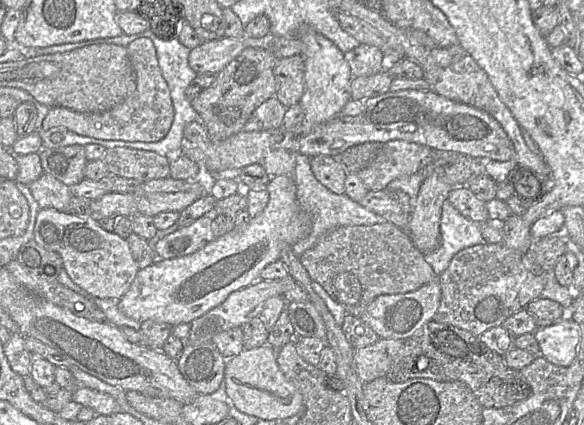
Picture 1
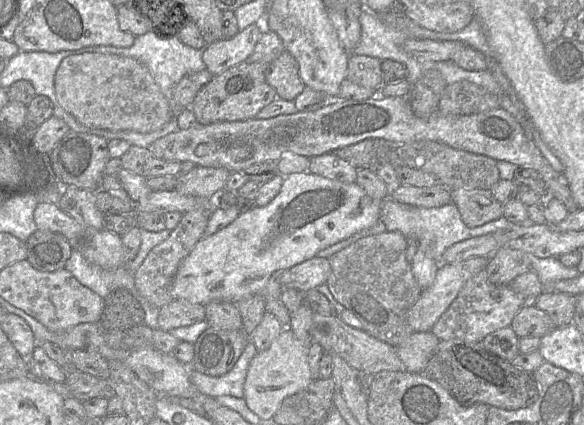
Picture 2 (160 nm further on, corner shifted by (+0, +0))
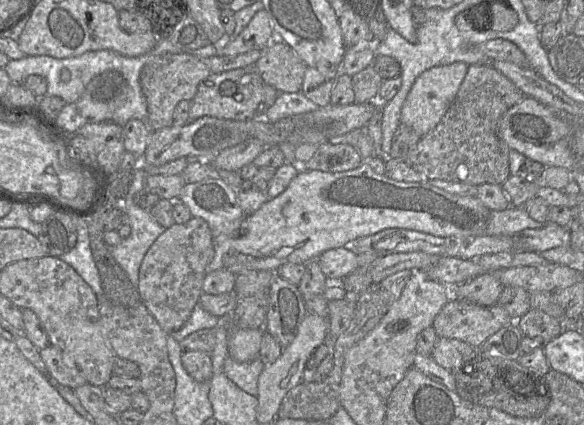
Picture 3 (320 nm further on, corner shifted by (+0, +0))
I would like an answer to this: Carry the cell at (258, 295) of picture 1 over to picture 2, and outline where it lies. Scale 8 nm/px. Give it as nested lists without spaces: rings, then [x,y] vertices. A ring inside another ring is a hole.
[[[314,256],[284,272],[281,277],[282,291],[288,288],[301,292],[314,289],[326,283],[330,270],[328,258]]]

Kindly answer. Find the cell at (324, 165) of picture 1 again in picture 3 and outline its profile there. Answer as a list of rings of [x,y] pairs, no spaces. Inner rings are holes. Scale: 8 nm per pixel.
[[[324,142],[318,145],[313,156],[305,162],[305,169],[342,172],[355,169],[361,163],[362,158],[353,146]]]

